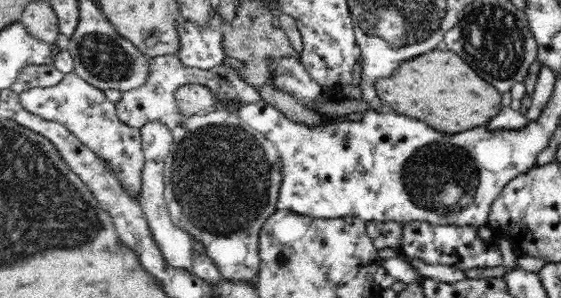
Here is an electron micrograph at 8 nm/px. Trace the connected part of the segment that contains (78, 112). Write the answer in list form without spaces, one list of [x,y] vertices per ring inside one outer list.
[[[74,72],[67,73],[59,84],[50,87],[28,88],[18,94],[19,110],[40,116],[45,120],[64,124],[85,146],[92,148],[115,170],[128,191],[137,197],[142,187],[142,151],[140,127],[131,128],[121,122],[116,104],[107,99],[105,91],[95,88]]]

